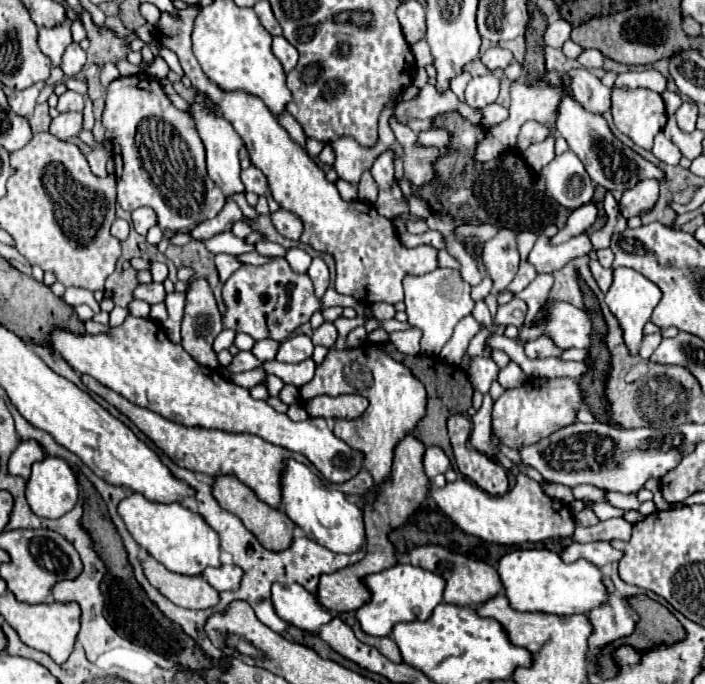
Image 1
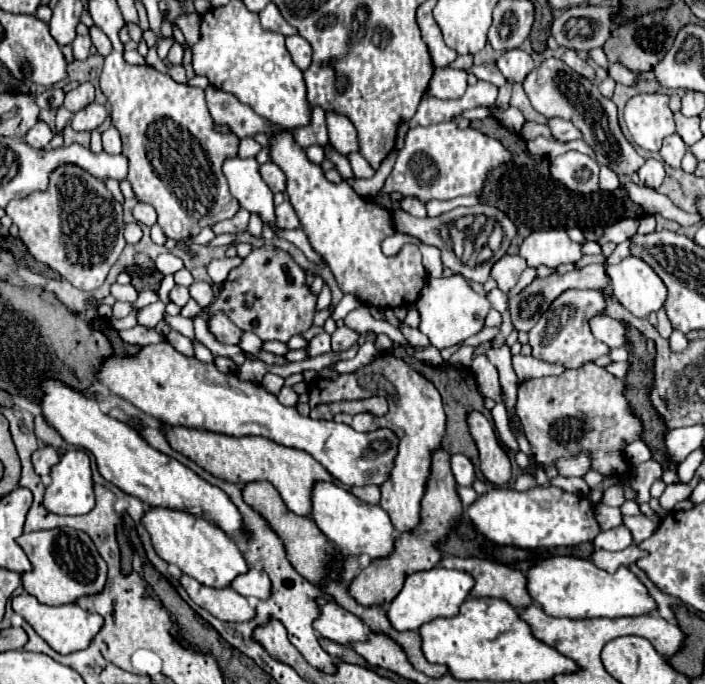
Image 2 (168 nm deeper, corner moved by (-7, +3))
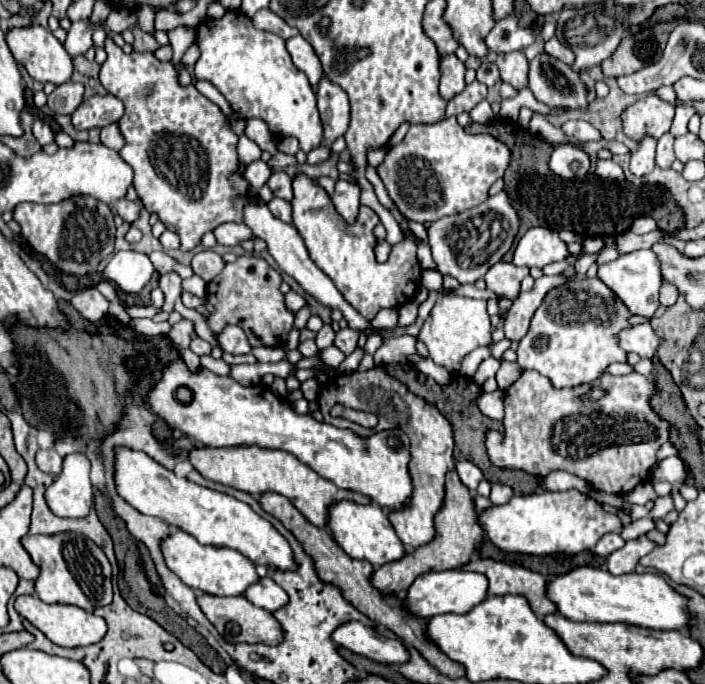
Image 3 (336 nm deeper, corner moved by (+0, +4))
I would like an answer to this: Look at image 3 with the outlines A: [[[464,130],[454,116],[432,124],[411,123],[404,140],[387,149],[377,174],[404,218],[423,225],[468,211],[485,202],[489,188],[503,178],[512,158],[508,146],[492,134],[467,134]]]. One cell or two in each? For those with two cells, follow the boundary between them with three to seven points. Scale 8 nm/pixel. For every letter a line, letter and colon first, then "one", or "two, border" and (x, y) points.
A: one

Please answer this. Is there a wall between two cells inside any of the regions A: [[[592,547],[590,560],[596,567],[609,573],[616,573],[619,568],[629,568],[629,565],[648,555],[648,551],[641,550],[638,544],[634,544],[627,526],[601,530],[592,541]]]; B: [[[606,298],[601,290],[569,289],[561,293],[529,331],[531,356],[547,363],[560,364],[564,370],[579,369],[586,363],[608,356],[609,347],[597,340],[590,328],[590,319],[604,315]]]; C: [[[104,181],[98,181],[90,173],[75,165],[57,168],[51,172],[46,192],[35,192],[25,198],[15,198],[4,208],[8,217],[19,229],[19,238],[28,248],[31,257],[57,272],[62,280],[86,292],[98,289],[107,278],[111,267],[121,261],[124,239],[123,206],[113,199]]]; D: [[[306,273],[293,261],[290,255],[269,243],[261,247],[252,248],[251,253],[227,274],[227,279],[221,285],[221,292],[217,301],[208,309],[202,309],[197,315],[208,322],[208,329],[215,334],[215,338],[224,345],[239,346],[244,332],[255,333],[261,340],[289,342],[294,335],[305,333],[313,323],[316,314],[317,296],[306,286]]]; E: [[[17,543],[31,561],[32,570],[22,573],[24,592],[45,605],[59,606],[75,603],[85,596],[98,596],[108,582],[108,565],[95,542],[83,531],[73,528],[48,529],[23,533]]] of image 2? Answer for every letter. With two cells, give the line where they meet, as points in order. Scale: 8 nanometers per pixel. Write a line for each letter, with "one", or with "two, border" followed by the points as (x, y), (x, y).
A: two, border (633, 544), (631, 543), (620, 550), (602, 548), (593, 550)
B: one
C: one
D: two, border (209, 321), (216, 312), (221, 311), (243, 332)
E: one

